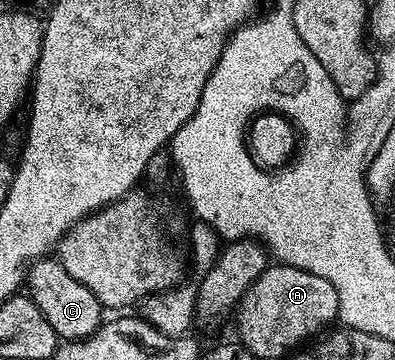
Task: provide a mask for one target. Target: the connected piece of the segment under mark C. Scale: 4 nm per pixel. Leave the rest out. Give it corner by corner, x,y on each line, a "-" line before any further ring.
43,257
33,260
28,267
28,294
30,299
44,313
48,325
58,334
59,340
79,340
89,337
103,322
104,308
98,298
76,277
71,277
68,269
58,263
57,258

